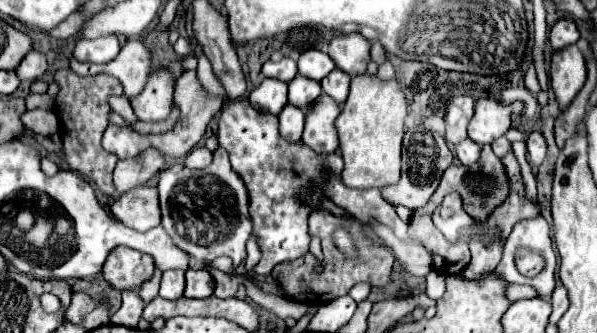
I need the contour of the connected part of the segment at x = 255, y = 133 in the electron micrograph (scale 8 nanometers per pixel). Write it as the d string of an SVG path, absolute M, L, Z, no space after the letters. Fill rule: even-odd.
M198 56L198 80L202 88L214 96L224 98L224 108L218 118L218 140L220 146L230 154L234 172L244 180L250 194L250 216L254 222L254 232L258 234L258 244L262 250L262 260L254 266L256 274L270 274L272 268L286 260L302 258L308 252L310 234L308 234L308 214L312 212L302 202L304 190L316 190L322 186L322 170L342 172L342 158L338 154L316 154L302 142L286 142L278 134L278 118L260 112L250 106L246 98L228 100L222 84L216 80L210 60Z

